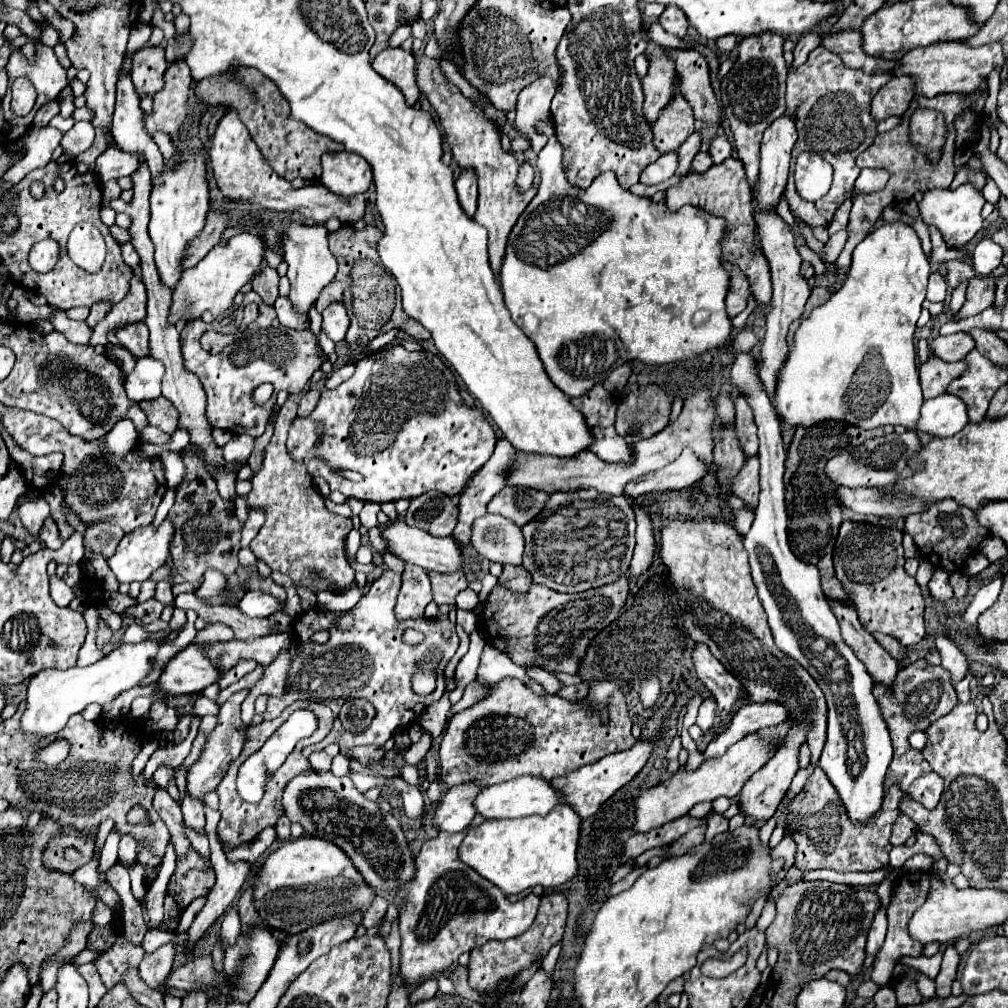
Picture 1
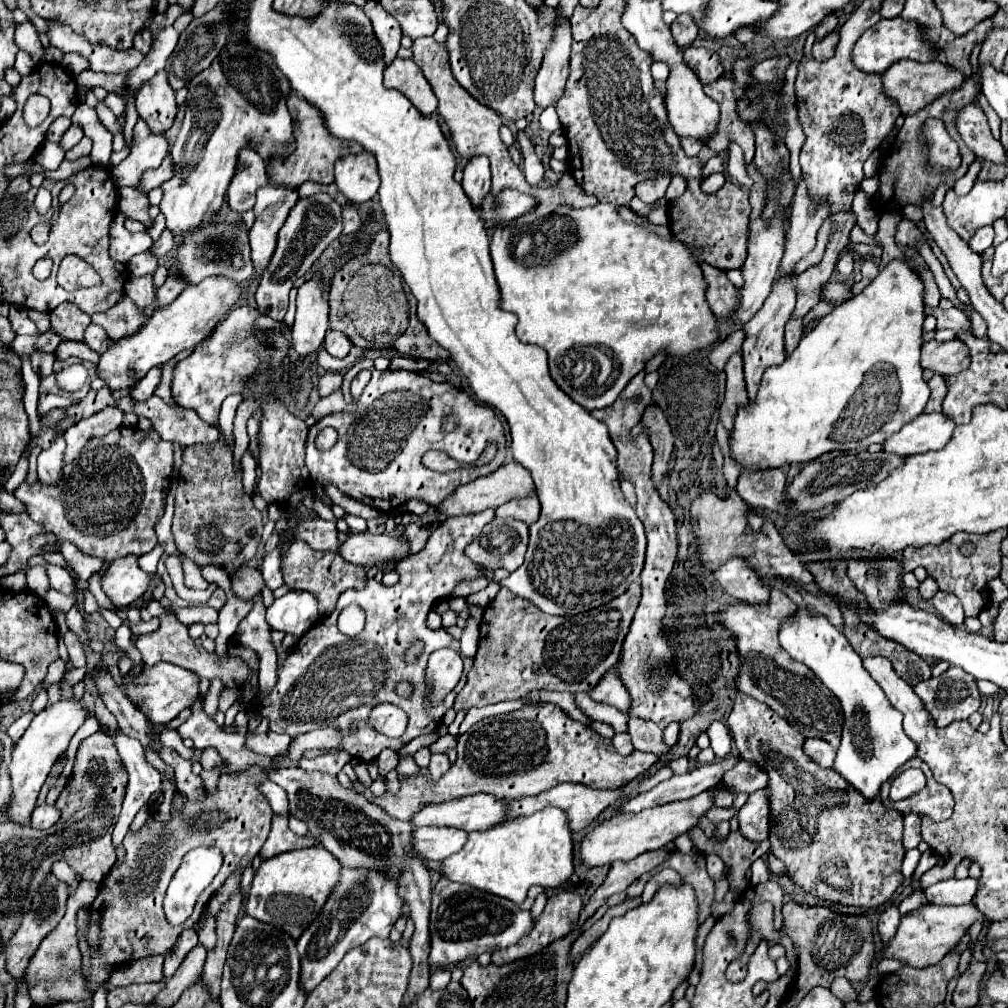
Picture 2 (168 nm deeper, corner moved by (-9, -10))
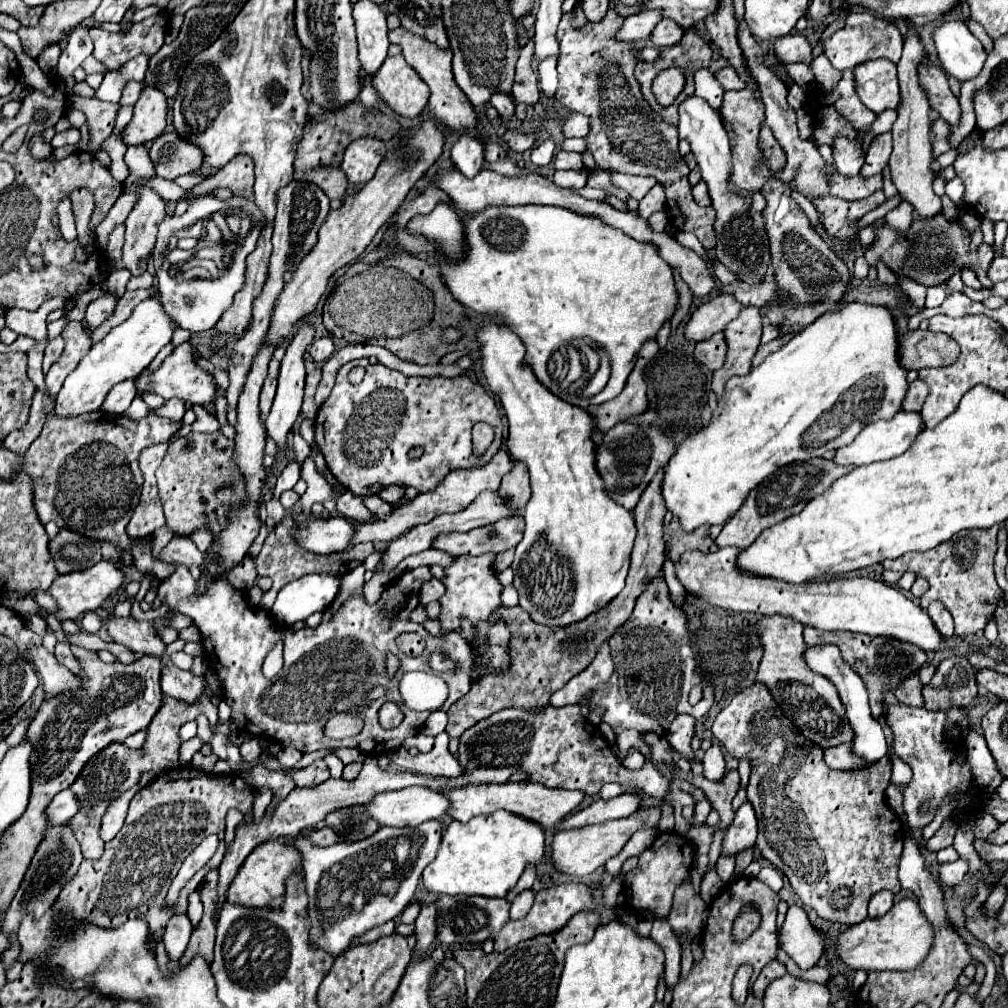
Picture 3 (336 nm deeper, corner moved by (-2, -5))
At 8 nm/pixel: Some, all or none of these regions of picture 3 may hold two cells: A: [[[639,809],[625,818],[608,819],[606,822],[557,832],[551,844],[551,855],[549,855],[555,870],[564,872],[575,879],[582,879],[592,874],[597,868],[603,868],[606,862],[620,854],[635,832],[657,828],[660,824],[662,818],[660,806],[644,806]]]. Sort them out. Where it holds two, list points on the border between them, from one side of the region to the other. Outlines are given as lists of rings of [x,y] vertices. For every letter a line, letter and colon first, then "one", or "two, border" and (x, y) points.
A: one

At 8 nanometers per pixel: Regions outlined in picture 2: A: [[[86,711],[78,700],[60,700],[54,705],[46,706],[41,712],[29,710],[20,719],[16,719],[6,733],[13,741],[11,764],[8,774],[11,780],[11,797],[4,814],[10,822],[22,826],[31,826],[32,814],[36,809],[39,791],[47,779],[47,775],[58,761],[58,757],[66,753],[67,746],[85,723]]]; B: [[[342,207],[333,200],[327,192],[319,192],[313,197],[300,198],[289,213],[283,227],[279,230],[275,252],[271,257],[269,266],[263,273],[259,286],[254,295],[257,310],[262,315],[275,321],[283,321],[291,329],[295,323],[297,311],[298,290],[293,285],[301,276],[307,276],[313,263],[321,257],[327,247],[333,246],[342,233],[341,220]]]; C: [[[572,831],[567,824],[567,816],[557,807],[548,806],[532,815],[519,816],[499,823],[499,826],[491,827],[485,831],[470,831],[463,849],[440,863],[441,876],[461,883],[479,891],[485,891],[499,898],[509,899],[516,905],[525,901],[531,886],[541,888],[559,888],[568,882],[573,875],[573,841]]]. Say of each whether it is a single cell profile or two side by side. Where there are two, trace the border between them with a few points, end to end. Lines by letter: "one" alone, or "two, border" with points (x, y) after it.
A: two, border (38, 712), (27, 728), (14, 744)
B: two, border (293, 285), (288, 291), (287, 309), (282, 318), (283, 320)
C: one

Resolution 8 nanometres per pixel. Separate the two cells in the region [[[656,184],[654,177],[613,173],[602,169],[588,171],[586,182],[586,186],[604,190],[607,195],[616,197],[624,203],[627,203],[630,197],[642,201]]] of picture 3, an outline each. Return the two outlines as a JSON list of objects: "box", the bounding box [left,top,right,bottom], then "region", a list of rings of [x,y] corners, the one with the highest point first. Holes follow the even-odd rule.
[{"box":[586,169,630,203],"region":[[[595,169],[588,171],[586,186],[604,190],[607,195],[616,197],[619,201],[624,203],[627,203],[629,200],[628,198],[630,198],[626,191],[612,184],[611,172],[607,170]]]},{"box":[611,172,657,201],"region":[[[611,172],[611,179],[614,186],[626,191],[630,197],[638,201],[642,201],[648,191],[657,184],[654,177],[642,177],[635,174],[627,175]]]}]

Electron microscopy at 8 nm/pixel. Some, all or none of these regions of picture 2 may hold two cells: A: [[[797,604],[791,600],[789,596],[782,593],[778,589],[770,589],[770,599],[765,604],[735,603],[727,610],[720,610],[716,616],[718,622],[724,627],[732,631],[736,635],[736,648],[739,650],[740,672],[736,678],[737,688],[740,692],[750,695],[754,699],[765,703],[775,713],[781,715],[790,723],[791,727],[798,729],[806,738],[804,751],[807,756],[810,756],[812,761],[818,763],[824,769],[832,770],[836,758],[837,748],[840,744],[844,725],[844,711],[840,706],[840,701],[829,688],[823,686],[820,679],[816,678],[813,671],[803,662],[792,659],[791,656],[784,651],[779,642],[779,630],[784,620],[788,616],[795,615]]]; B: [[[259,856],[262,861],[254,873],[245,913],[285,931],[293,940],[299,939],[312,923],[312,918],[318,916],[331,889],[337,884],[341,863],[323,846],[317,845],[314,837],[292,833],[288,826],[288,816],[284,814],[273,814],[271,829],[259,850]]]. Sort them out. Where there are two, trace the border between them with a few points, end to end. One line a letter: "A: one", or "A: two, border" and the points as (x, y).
A: two, border (806, 738), (823, 738), (836, 748)
B: two, border (316, 845), (288, 850), (262, 860)

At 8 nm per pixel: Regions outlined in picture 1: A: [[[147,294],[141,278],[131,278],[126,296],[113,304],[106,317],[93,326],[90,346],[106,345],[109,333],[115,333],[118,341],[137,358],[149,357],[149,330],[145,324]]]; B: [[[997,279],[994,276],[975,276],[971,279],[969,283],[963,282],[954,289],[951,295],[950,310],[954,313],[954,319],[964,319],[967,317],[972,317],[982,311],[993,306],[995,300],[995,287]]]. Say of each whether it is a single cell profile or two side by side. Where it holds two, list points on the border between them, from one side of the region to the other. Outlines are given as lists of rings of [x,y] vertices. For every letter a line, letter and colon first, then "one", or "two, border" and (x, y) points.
A: two, border (144, 322), (139, 321), (122, 325), (114, 332)
B: two, border (968, 283), (965, 301), (954, 314)

